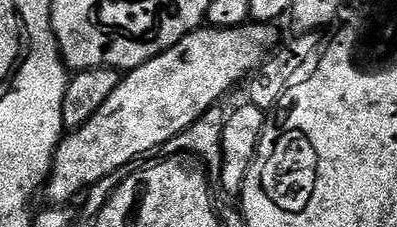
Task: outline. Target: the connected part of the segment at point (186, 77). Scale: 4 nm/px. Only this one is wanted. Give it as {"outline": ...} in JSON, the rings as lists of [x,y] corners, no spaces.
{"outline":[[[247,23],[240,27],[232,27],[231,29],[216,29],[213,27],[199,27],[194,32],[188,34],[184,39],[180,39],[180,43],[176,43],[168,51],[164,51],[160,55],[156,55],[156,59],[148,59],[148,63],[144,63],[140,67],[129,70],[119,80],[116,91],[112,91],[112,95],[108,95],[108,99],[104,99],[104,107],[100,107],[100,111],[96,111],[96,115],[92,115],[92,119],[88,119],[88,123],[84,123],[80,128],[67,132],[62,140],[58,142],[58,149],[54,153],[54,165],[50,168],[50,176],[44,186],[44,197],[47,197],[49,204],[54,207],[66,207],[71,203],[70,200],[77,195],[81,189],[90,189],[97,181],[109,178],[111,175],[123,170],[131,161],[139,160],[160,148],[164,143],[168,143],[176,135],[180,135],[191,125],[192,122],[198,121],[209,109],[215,108],[219,104],[218,100],[229,91],[233,85],[238,85],[247,80],[266,60],[267,56],[275,52],[276,46],[279,44],[278,33],[274,30],[275,26],[270,23]]]}

